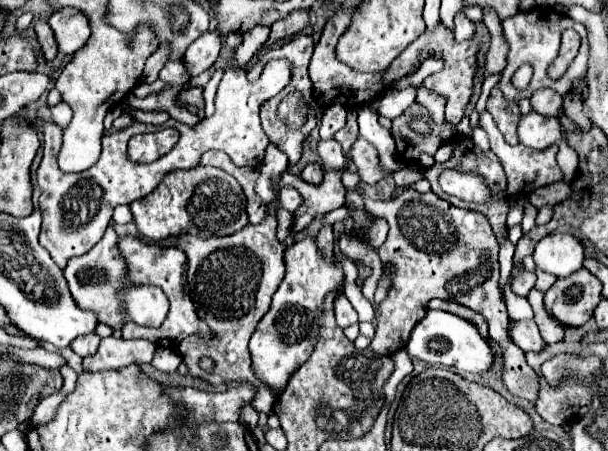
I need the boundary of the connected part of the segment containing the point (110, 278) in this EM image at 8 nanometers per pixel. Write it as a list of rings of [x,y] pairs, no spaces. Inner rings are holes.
[[[108,227],[104,237],[86,255],[72,257],[68,261],[64,277],[68,281],[72,297],[76,297],[76,303],[82,309],[92,309],[100,317],[100,323],[106,323],[112,329],[122,329],[128,321],[144,327],[160,327],[168,315],[168,297],[156,285],[138,285],[124,291],[124,263],[126,261],[122,259],[118,249],[118,235],[112,227]],[[120,291],[124,291],[124,297],[120,295]]]

